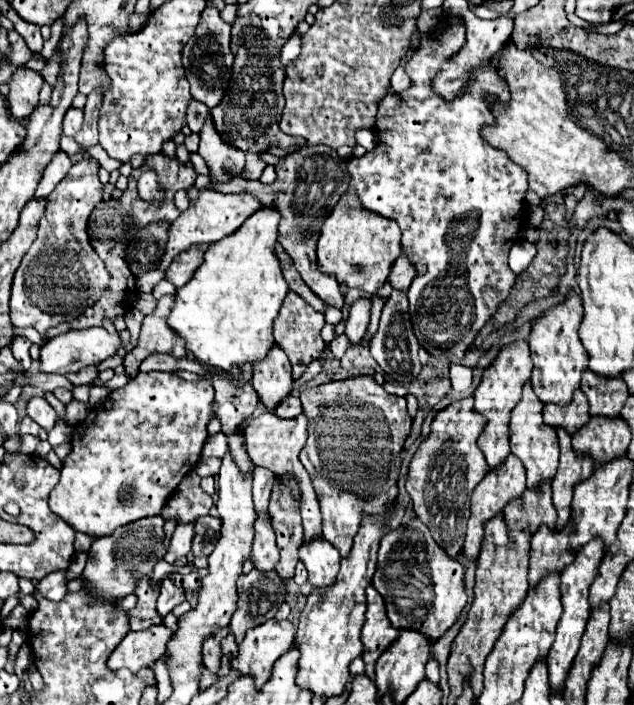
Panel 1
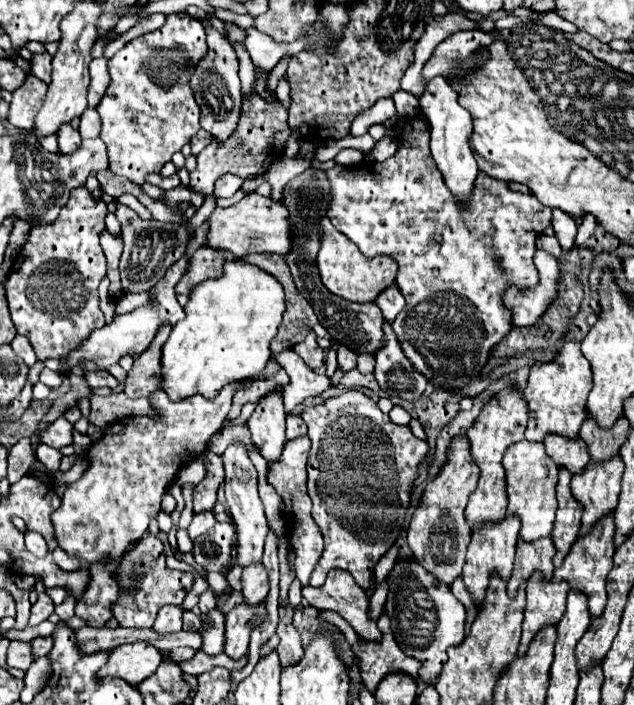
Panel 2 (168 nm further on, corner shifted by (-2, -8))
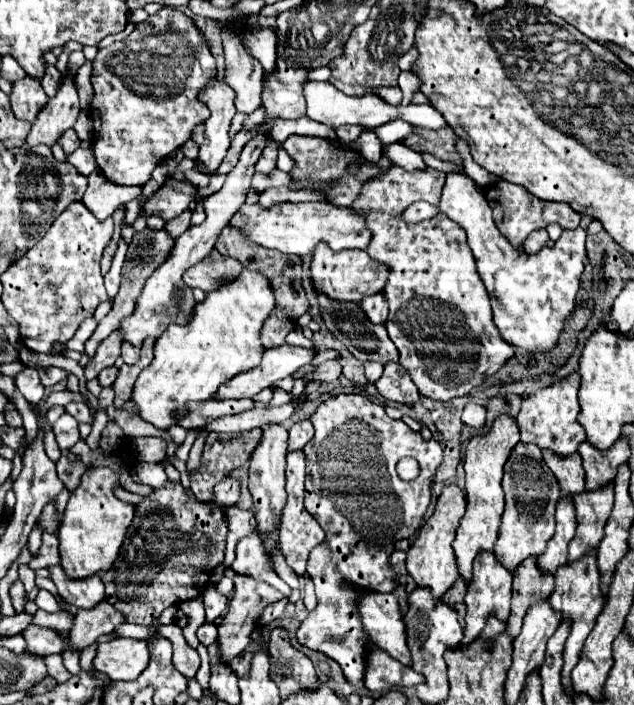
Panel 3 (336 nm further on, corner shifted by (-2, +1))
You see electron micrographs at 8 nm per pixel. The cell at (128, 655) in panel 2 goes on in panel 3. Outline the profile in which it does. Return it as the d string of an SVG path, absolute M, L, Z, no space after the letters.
M119 638L97 646L93 666L109 680L135 680L149 664L147 642Z

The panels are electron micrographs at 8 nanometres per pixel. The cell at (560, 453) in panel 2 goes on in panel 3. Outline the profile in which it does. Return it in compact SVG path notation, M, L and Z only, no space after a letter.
M543 450L543 460L557 478L561 498L573 498L585 490L585 470L581 466L581 456L573 454L569 458L559 458L551 450Z

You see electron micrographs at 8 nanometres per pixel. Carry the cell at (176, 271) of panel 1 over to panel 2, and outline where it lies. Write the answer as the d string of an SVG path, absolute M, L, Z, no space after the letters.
M201 245L195 251L195 255L191 257L189 269L183 273L183 279L179 279L179 283L175 285L175 291L189 295L197 283L219 277L223 273L223 263L225 263L225 259L223 259L221 251Z

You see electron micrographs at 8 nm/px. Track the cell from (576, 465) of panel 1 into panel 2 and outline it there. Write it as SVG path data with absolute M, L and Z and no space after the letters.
M559 467L559 483L557 483L557 519L555 519L555 527L553 527L553 541L557 547L557 555L555 555L555 567L559 567L571 547L571 543L575 541L575 537L579 535L579 527L581 527L581 515L583 515L583 505L571 495L569 483L571 483L571 473L565 467Z

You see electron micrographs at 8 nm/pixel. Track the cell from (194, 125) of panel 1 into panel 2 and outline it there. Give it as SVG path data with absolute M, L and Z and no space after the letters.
M199 129L191 139L191 153L195 153L195 155L201 153L209 143L211 143L211 133L205 129Z

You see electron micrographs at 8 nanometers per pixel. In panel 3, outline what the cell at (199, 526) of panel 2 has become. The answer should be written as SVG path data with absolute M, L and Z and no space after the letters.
M225 478L215 486L215 502L233 506L239 500L239 480Z

